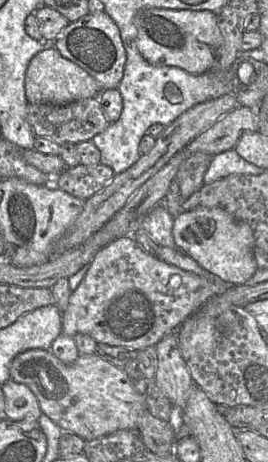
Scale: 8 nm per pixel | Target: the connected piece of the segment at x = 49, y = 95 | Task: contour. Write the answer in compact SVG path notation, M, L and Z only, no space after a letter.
M47 48L29 62L25 75L25 95L29 104L66 105L97 97L102 92L96 80L77 64L64 58L55 48Z

